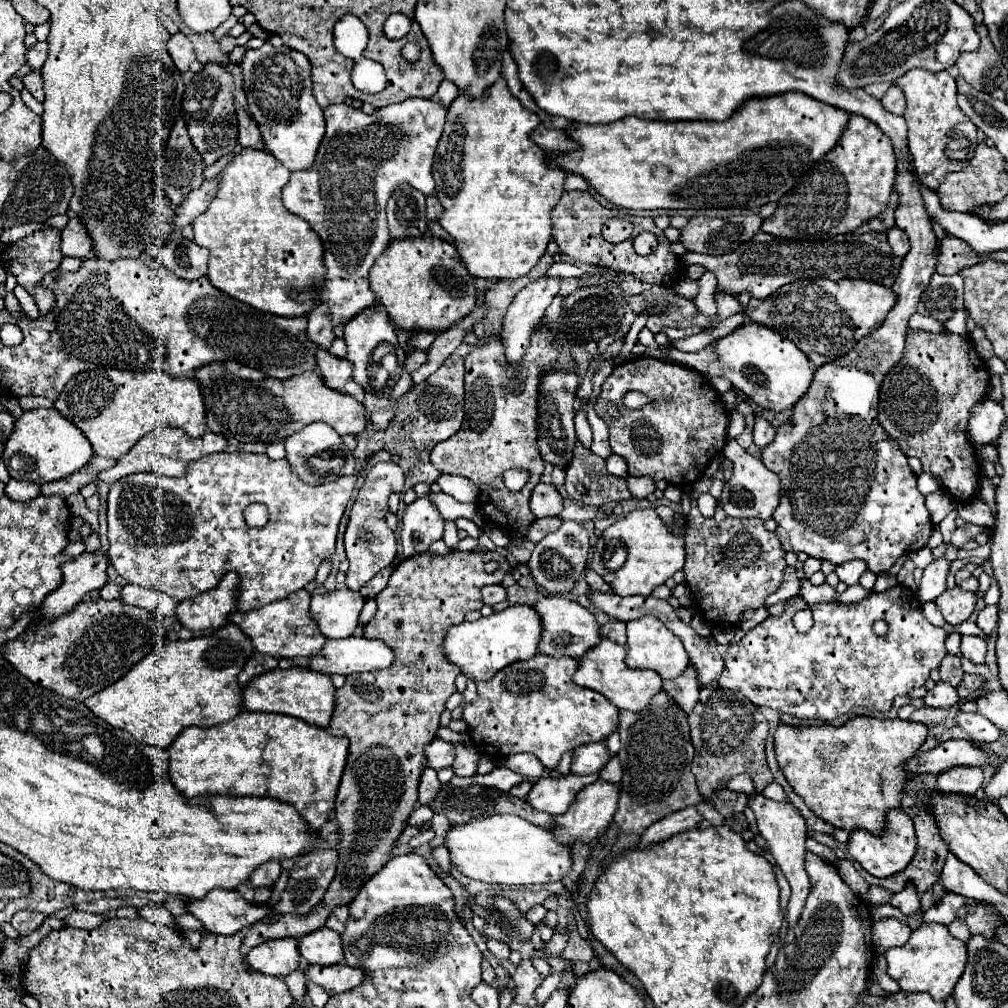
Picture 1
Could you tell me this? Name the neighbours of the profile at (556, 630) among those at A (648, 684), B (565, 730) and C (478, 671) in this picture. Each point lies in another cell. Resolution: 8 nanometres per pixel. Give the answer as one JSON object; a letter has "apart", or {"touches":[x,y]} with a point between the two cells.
{"A":{"touches":[591,648]},"B":{"touches":[557,657]},"C":{"touches":[541,626]}}

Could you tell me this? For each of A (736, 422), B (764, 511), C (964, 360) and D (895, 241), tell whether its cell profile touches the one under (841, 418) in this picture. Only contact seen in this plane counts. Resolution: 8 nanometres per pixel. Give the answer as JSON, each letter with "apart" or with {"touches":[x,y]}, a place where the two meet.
{"A":"apart","B":{"touches":[780,483]},"C":{"touches":[878,401]},"D":{"touches":[907,237]}}

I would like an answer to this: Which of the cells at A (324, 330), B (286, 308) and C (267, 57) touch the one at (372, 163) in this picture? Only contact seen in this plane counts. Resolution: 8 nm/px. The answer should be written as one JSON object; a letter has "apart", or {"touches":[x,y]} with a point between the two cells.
{"A":{"touches":[328,312]},"B":{"touches":[319,239]},"C":{"touches":[318,145]}}

